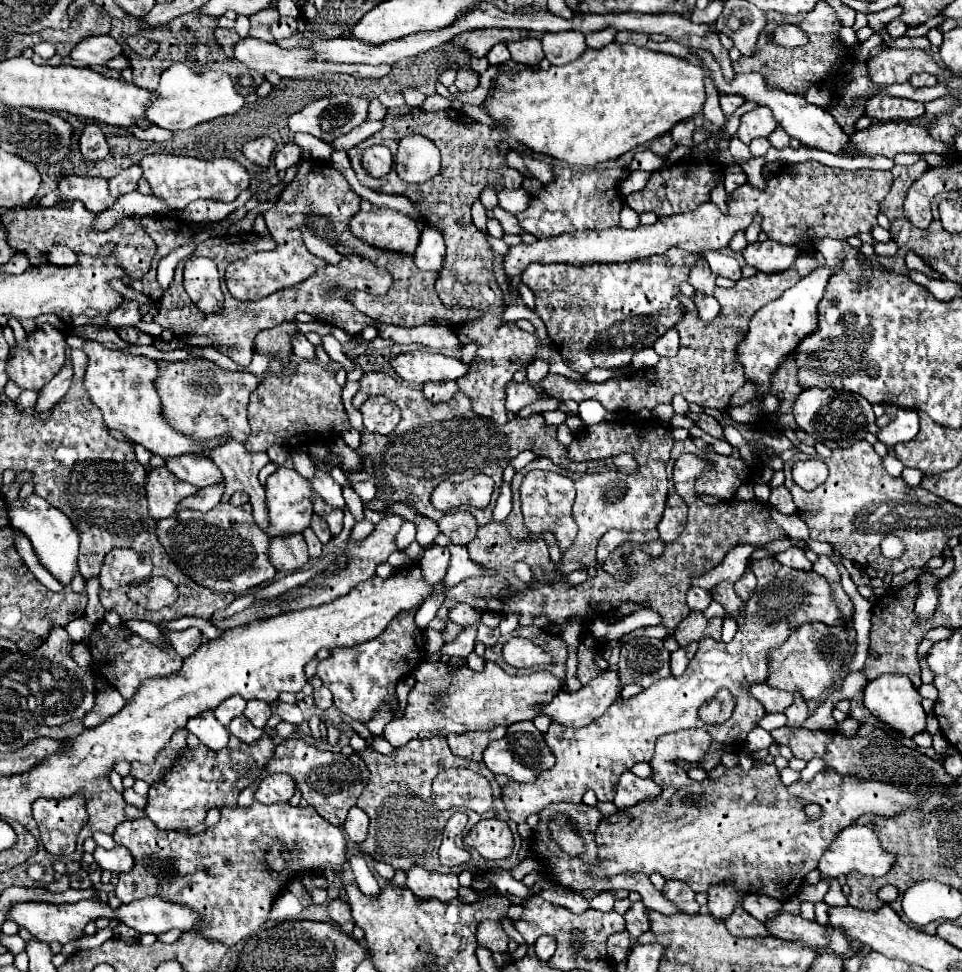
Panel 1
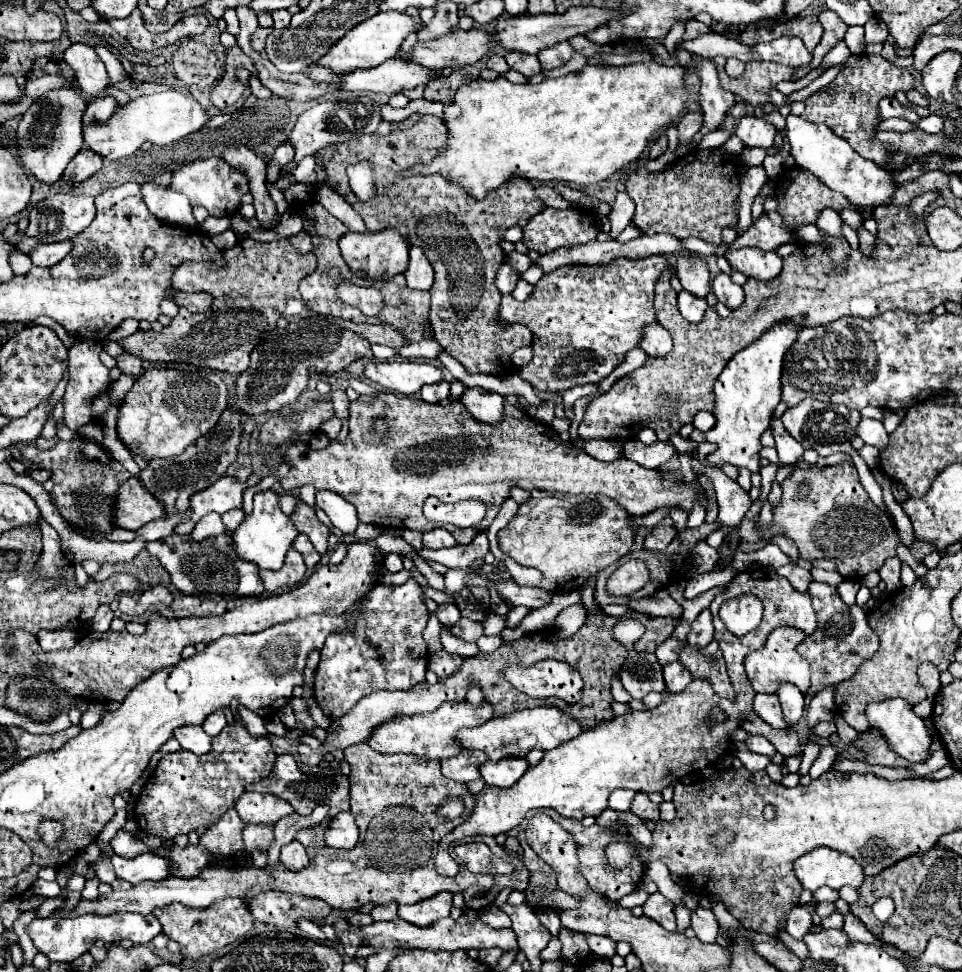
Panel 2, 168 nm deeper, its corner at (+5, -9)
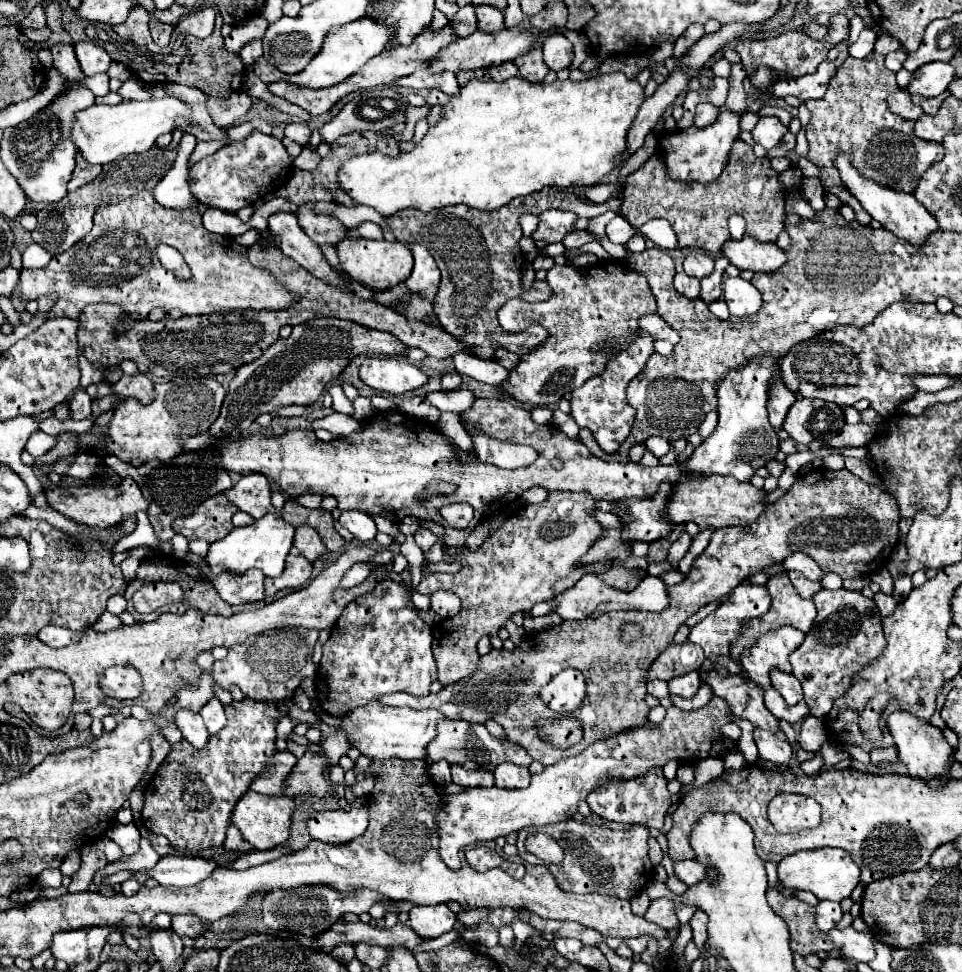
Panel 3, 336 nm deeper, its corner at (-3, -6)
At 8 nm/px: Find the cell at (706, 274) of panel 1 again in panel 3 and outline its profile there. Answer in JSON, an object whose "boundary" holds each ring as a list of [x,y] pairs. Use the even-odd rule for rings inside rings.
{"boundary":[[[694,249],[688,253],[688,257],[684,259],[684,271],[690,275],[690,277],[696,277],[696,279],[704,279],[712,273],[714,269],[714,259],[700,251],[700,249]]]}

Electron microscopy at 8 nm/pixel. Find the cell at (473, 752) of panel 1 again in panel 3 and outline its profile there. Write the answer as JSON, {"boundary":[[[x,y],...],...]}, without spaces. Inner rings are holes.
{"boundary":[[[452,765],[452,781],[466,787],[492,787],[492,771],[486,769],[464,769],[462,765]]]}

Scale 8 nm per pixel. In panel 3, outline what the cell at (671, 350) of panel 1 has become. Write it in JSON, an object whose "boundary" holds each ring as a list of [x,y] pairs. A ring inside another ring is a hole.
{"boundary":[[[644,315],[640,319],[640,329],[650,333],[652,339],[666,339],[672,345],[676,345],[680,341],[680,335],[676,333],[676,329],[672,329],[660,315]]]}

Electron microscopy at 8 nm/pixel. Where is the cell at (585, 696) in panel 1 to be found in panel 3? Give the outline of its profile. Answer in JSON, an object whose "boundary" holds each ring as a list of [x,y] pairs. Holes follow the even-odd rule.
{"boundary":[[[440,721],[438,725],[438,735],[436,739],[428,745],[428,763],[446,759],[448,763],[458,763],[466,769],[488,769],[494,771],[494,767],[502,761],[510,761],[516,763],[520,767],[528,767],[532,763],[532,757],[528,755],[528,751],[518,745],[512,743],[510,739],[498,739],[492,737],[484,725],[480,723],[468,723],[468,721]]]}

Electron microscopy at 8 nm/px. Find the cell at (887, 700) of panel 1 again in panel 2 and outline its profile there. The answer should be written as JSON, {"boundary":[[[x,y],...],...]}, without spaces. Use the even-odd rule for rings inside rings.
{"boundary":[[[884,700],[880,704],[868,704],[868,722],[880,730],[888,740],[888,746],[908,762],[926,762],[930,758],[928,748],[932,744],[930,732],[922,718],[918,718],[904,700]]]}

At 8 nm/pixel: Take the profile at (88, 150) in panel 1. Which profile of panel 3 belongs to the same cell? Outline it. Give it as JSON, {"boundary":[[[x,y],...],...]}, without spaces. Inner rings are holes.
{"boundary":[[[82,157],[76,159],[76,169],[72,173],[72,179],[68,183],[68,191],[74,191],[90,181],[94,181],[102,171],[102,165],[88,165],[88,161],[84,161]]]}

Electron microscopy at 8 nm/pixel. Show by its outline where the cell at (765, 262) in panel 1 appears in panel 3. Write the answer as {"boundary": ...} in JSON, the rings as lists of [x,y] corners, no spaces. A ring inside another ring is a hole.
{"boundary":[[[744,235],[740,241],[730,239],[722,253],[730,259],[730,263],[738,269],[750,269],[750,271],[768,271],[782,267],[786,261],[786,253],[776,243],[762,243],[756,241],[750,235]]]}

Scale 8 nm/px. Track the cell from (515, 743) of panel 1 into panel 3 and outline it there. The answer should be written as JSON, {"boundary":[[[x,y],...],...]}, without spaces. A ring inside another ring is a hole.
{"boundary":[[[500,763],[494,769],[494,779],[496,779],[496,787],[520,789],[520,787],[530,785],[530,771],[528,771],[528,767],[518,767],[512,763]]]}

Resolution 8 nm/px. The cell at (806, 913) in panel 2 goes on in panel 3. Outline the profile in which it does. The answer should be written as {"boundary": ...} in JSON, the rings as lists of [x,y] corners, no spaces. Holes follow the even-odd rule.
{"boundary":[[[818,901],[816,905],[816,927],[824,933],[828,933],[828,929],[836,927],[836,923],[842,917],[842,909],[838,901]]]}

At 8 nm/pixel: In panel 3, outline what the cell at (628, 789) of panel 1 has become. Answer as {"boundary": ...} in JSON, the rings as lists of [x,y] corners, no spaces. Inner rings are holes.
{"boundary":[[[652,769],[650,773],[630,779],[630,781],[612,781],[608,785],[602,785],[594,789],[586,801],[590,809],[608,821],[620,821],[620,823],[644,823],[654,829],[662,829],[666,811],[670,807],[670,793],[666,789],[666,779],[662,775],[662,769]]]}

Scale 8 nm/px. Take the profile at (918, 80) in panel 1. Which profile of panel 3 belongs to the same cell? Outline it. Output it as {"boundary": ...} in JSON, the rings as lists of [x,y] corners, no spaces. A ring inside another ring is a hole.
{"boundary":[[[942,93],[940,97],[934,97],[934,99],[932,97],[916,97],[916,95],[912,95],[912,101],[916,105],[920,105],[924,109],[924,113],[928,113],[928,115],[934,115],[940,109],[944,99],[946,99],[946,93]]]}

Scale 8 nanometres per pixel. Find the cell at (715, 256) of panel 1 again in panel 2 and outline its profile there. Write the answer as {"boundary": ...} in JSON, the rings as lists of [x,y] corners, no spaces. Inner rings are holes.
{"boundary":[[[718,274],[714,278],[712,292],[716,294],[718,302],[726,304],[730,310],[736,310],[744,302],[744,290],[742,290],[742,286],[734,284],[730,280],[730,276],[726,276],[726,274]]]}

